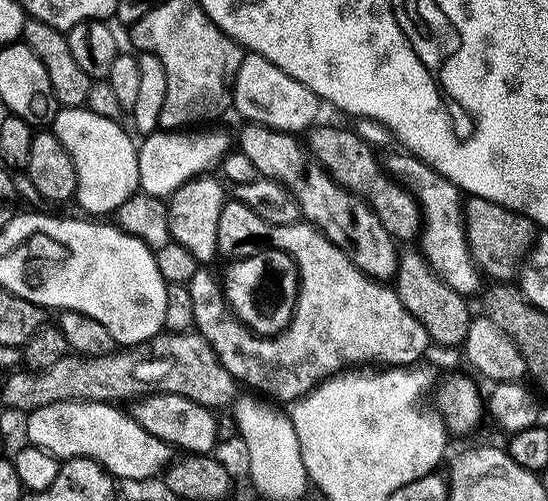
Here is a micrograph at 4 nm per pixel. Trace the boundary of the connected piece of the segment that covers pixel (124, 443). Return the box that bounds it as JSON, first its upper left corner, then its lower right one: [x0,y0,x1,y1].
[24,401,174,480]

